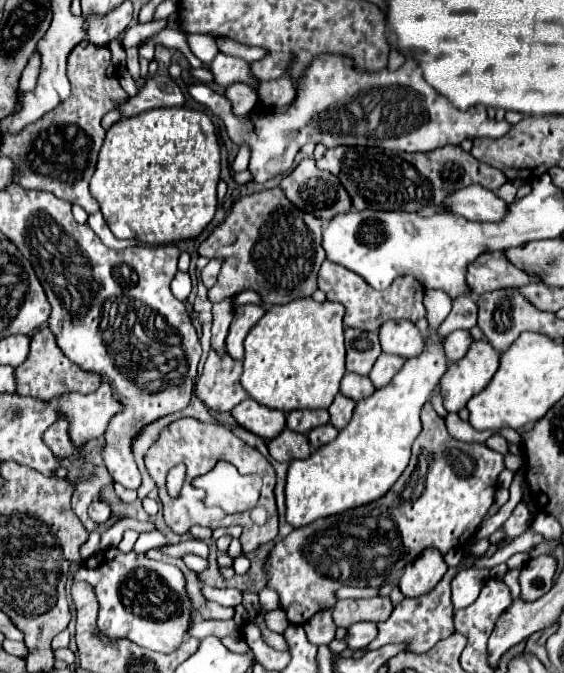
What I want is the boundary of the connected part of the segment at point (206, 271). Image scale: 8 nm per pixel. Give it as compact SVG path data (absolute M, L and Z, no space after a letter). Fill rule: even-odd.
M211 259L211 261L203 267L203 271L201 271L201 281L203 281L203 285L205 285L207 289L215 285L217 275L219 275L219 271L221 271L221 265L223 265L221 259Z

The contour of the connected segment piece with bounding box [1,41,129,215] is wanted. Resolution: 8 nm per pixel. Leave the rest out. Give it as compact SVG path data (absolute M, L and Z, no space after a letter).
M81 41L73 47L67 59L67 77L71 83L69 99L45 113L41 121L23 127L17 135L7 133L1 141L1 155L9 157L15 165L13 183L19 183L25 189L49 191L59 199L83 207L91 215L99 211L97 201L93 201L89 193L89 181L105 139L101 117L107 111L113 111L117 103L125 101L129 95L117 81L111 51L91 41Z

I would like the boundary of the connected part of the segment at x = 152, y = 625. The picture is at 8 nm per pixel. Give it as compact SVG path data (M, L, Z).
M103 549L87 559L75 573L77 581L93 587L99 603L97 627L109 639L129 639L145 649L171 653L183 643L189 627L191 601L185 593L183 573L169 563L153 561L145 553Z

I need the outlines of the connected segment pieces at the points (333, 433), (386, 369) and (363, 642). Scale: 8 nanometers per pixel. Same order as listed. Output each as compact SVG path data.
M327 423L327 425L321 425L321 427L311 429L311 431L307 433L307 439L309 439L309 445L311 445L313 449L317 449L317 447L333 441L333 439L337 437L337 433L339 433L339 431L337 431L331 423Z
M381 353L381 357L375 361L375 365L373 365L371 373L369 373L369 379L373 381L375 387L383 387L393 379L393 375L401 369L403 363L405 363L403 357Z
M355 623L349 627L349 633L345 641L349 643L349 649L365 649L373 639L377 637L377 625L375 623Z

